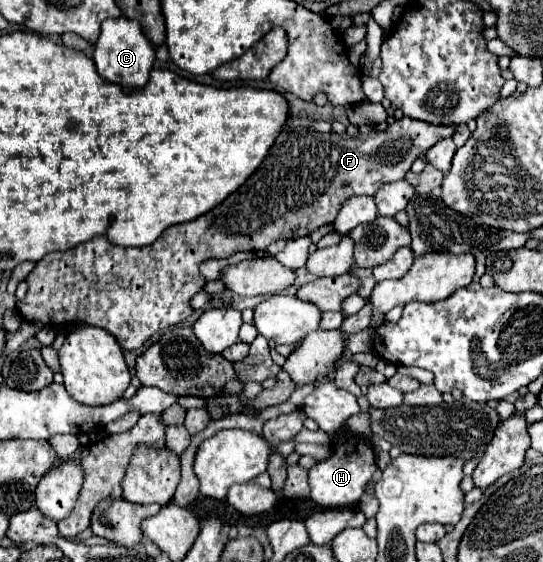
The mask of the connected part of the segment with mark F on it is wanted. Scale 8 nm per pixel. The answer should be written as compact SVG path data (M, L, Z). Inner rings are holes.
M410 117L390 123L384 131L370 131L358 137L348 137L346 133L338 135L334 131L318 133L312 125L284 125L264 163L246 179L244 185L198 219L172 225L152 245L118 247L106 237L94 237L72 251L58 251L40 259L34 271L26 277L28 295L16 303L18 313L24 321L40 325L96 325L112 333L126 351L140 349L156 331L186 321L194 313L190 301L206 285L206 279L200 273L200 265L206 259L228 259L238 251L266 251L266 247L276 239L298 239L310 235L322 225L332 225L346 199L374 195L374 191L384 183L404 179L416 157L422 157L438 141L452 135L454 127L432 127L432 123L420 123Z

